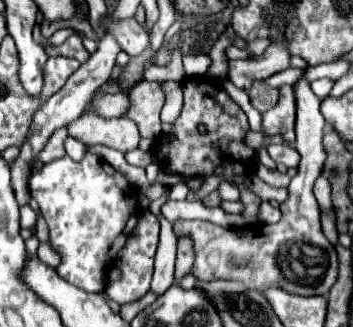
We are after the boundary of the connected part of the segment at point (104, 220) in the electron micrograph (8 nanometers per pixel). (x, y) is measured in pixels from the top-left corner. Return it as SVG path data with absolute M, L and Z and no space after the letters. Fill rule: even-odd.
M85 152L79 162L63 156L41 166L33 172L29 186L47 222L49 246L61 258L57 274L85 292L105 290L105 278L111 268L105 260L117 260L119 250L137 226L139 190L93 152Z

